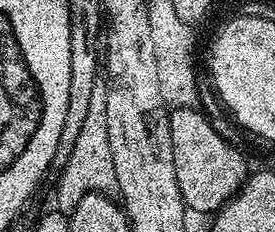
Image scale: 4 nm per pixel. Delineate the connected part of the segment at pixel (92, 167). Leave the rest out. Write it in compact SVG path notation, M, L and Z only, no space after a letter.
M106 85L95 86L89 113L85 116L85 125L77 135L77 141L73 144L73 152L68 156L67 163L58 171L59 183L55 186L54 205L64 212L75 210L86 194L110 195L116 189L113 148L109 148L109 120L105 120L106 103Z

